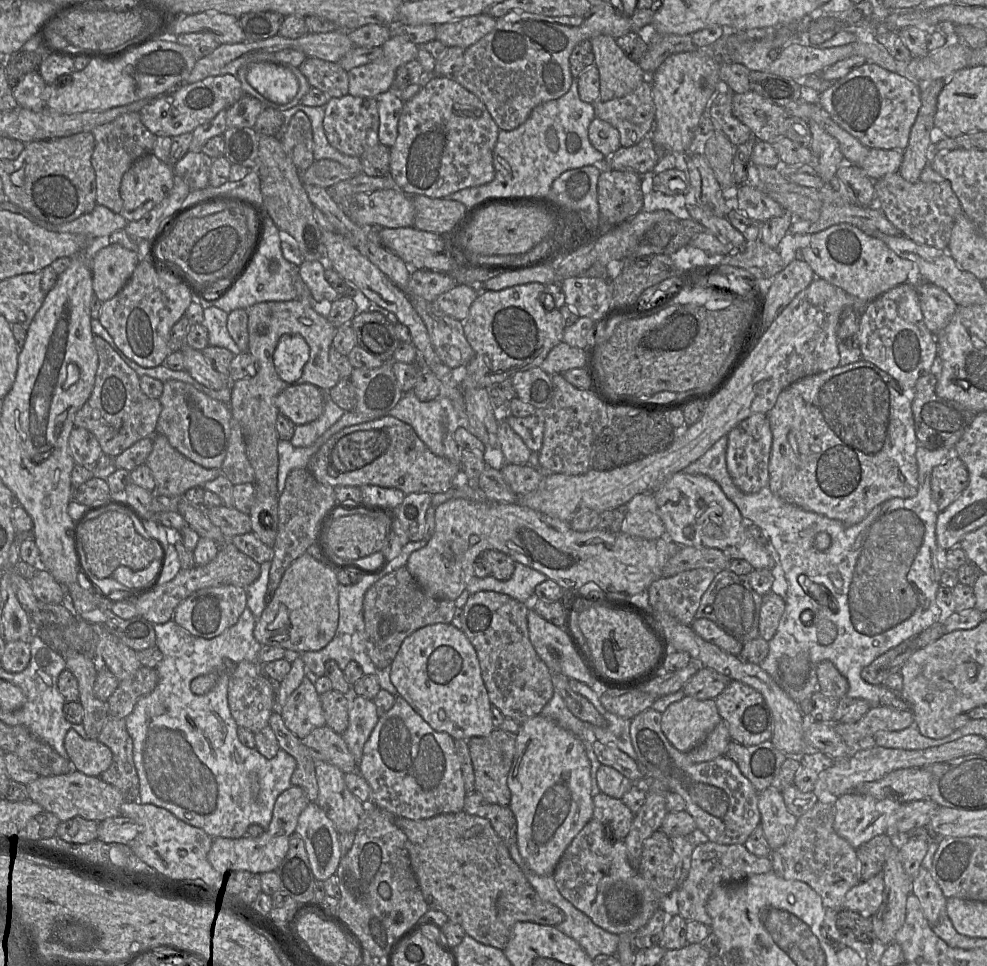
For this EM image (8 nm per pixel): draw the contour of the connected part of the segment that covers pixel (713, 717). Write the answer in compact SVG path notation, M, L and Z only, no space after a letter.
M684 696L679 701L671 703L662 713L661 729L678 751L688 753L701 744L721 720L714 699L698 700L691 696Z

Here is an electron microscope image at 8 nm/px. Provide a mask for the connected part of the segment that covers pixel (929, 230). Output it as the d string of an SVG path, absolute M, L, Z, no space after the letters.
M899 172L874 181L875 203L886 218L904 235L916 243L947 250L952 228L963 213L962 206L949 181L910 183Z

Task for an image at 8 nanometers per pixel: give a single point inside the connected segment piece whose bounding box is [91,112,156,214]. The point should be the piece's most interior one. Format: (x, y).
(118, 144)

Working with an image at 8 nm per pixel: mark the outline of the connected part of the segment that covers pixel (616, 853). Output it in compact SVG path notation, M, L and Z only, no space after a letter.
M592 818L582 828L562 854L552 877L561 895L594 924L614 934L636 933L660 907L660 900L630 864L624 840L609 837L611 829L602 826Z

